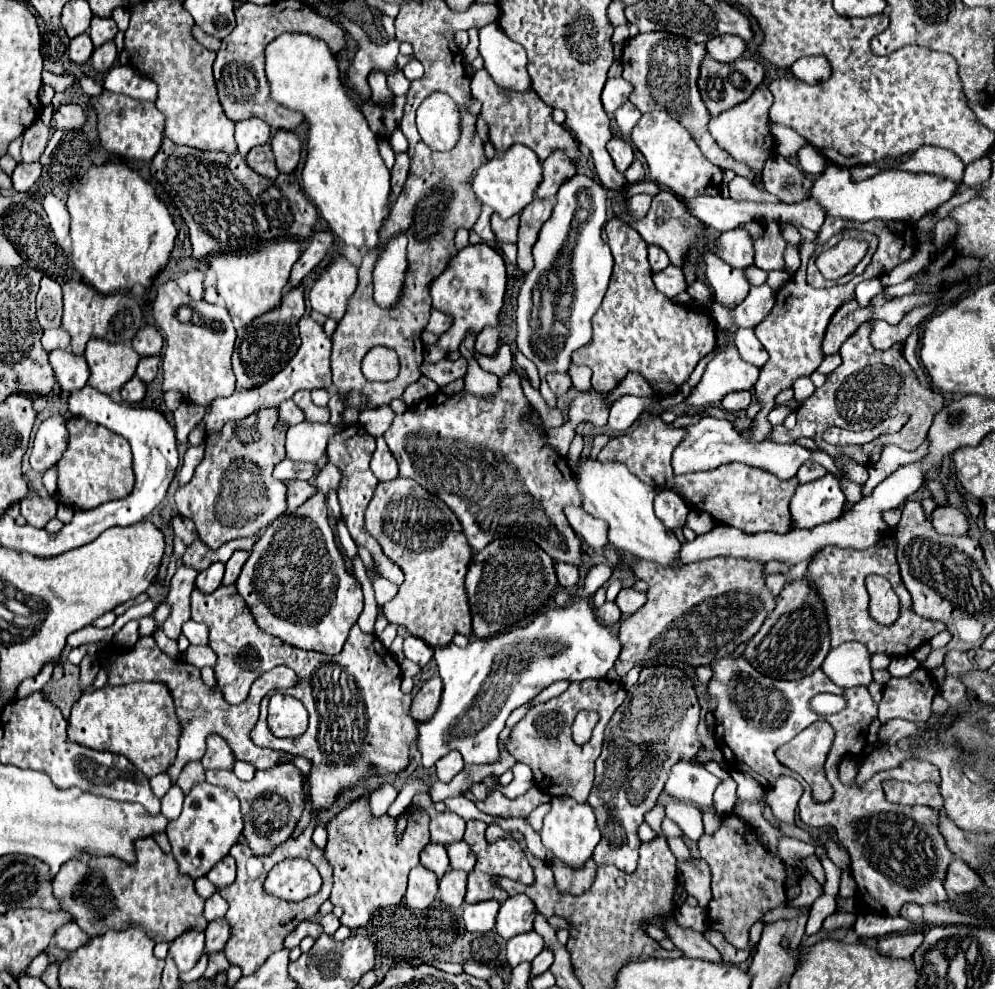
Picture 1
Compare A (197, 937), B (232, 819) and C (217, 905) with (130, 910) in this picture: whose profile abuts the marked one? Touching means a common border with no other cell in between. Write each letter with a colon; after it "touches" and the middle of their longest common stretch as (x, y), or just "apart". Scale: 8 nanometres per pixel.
A: touches (185, 931)
B: touches (179, 869)
C: touches (203, 911)

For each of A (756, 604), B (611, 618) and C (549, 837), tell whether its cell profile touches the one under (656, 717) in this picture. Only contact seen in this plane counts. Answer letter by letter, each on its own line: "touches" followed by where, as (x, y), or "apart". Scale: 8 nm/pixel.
A: touches (663, 663)
B: apart
C: touches (597, 826)

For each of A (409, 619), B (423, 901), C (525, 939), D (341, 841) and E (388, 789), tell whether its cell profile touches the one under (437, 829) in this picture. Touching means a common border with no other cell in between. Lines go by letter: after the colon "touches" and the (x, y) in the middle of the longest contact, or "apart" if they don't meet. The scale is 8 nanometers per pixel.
A: apart
B: apart
C: apart
D: touches (428, 830)
E: apart

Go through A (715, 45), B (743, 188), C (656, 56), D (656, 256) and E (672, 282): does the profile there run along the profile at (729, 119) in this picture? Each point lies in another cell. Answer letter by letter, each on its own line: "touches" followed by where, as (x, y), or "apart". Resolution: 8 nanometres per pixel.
A: apart
B: touches (755, 184)
C: touches (728, 151)
D: apart
E: apart

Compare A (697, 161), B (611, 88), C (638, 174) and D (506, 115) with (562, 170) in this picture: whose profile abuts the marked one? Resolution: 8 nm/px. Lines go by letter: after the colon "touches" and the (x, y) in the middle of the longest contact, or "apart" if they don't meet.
A: apart
B: apart
C: apart
D: touches (561, 154)

